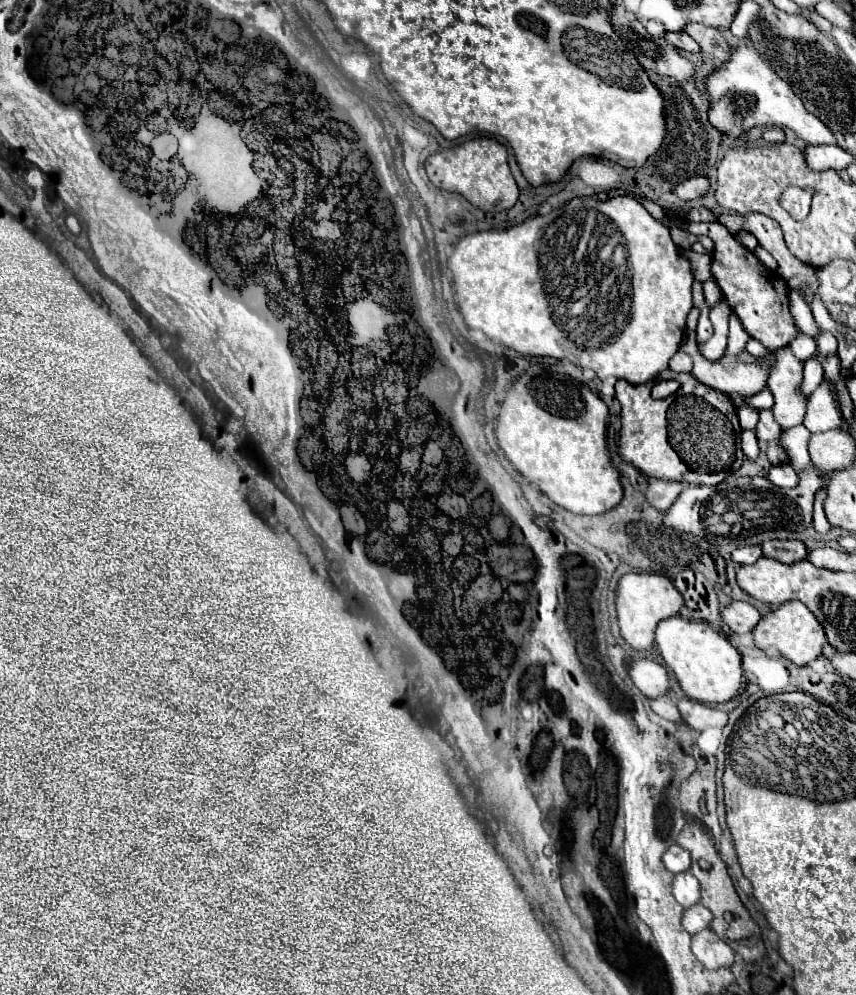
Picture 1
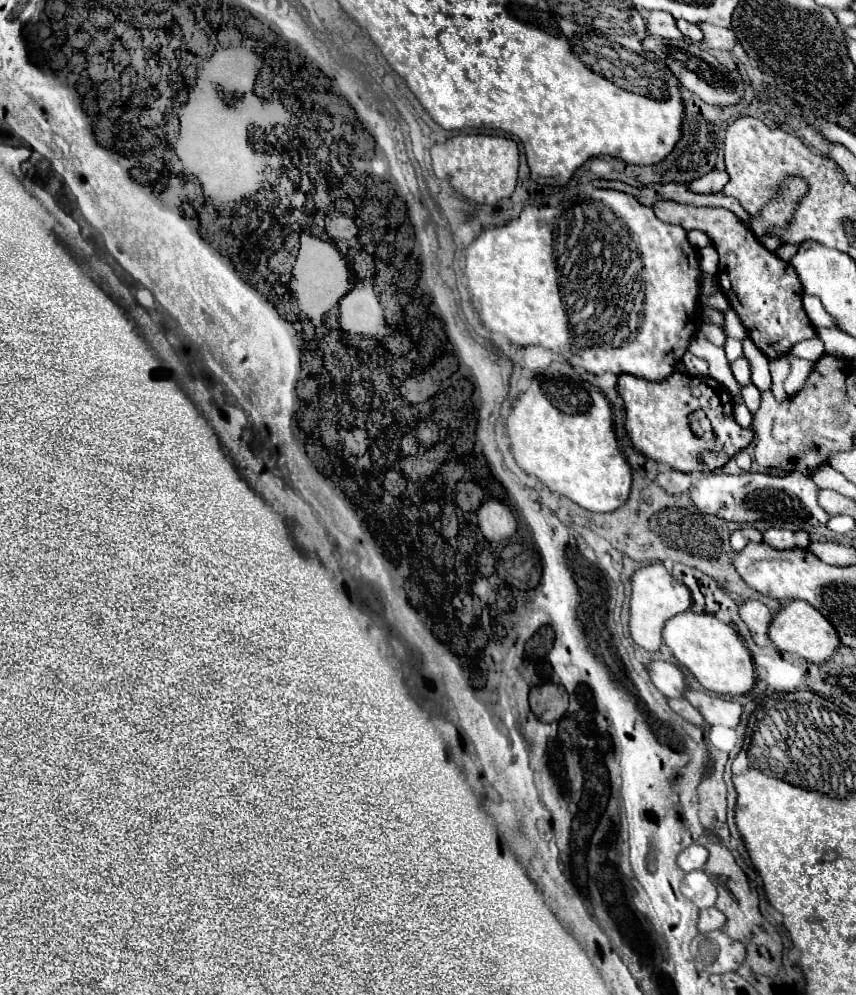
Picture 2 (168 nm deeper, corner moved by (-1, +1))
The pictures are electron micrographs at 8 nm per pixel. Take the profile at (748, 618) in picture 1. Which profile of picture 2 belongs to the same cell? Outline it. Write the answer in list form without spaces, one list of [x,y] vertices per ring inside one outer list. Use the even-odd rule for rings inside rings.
[[[744,601],[744,605],[740,607],[740,617],[748,625],[752,639],[760,647],[766,647],[770,643],[770,639],[768,639],[768,627],[772,621],[770,609],[764,607],[760,601]]]

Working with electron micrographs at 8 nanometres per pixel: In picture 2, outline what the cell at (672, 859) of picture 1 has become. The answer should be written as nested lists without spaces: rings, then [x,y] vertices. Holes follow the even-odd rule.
[[[690,845],[688,849],[684,849],[678,857],[678,865],[690,873],[690,871],[696,871],[696,869],[702,869],[708,861],[708,849],[702,847],[702,845]]]

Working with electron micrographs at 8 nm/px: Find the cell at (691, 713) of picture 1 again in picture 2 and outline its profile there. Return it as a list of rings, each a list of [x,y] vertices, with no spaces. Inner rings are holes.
[[[686,691],[686,699],[704,715],[708,725],[736,727],[740,723],[742,705],[738,701],[710,695],[708,691]]]

